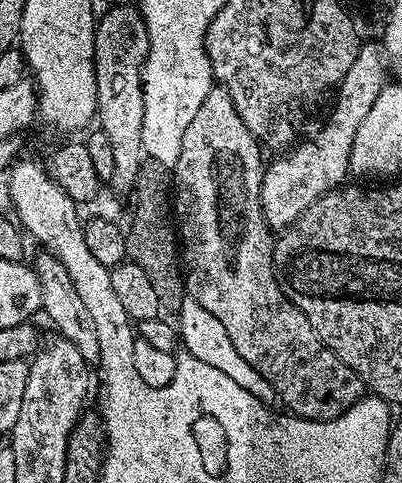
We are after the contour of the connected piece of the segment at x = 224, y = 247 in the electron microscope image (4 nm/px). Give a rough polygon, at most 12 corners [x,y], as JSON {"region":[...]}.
{"region":[[214,87],[171,166],[185,292],[295,417],[367,386],[283,295],[258,138]]}

